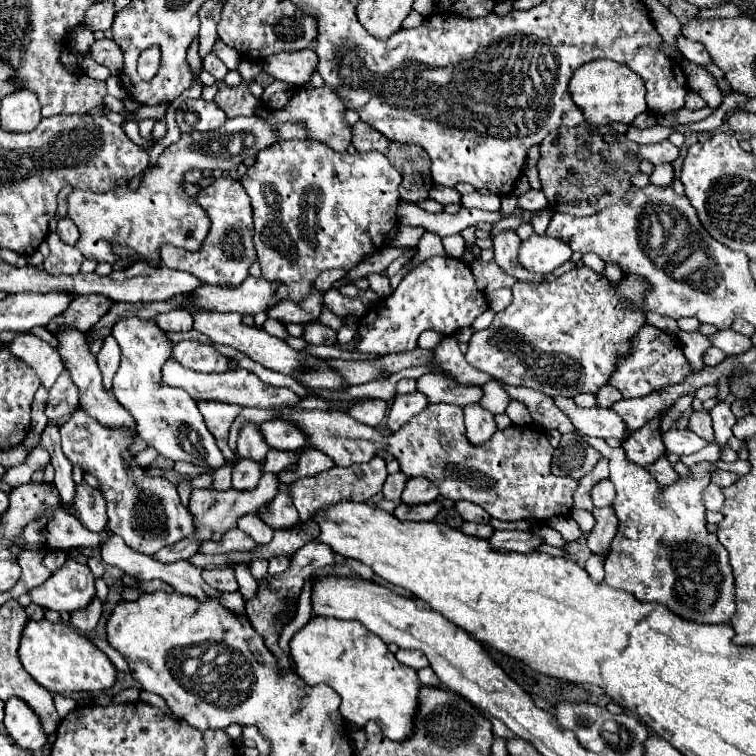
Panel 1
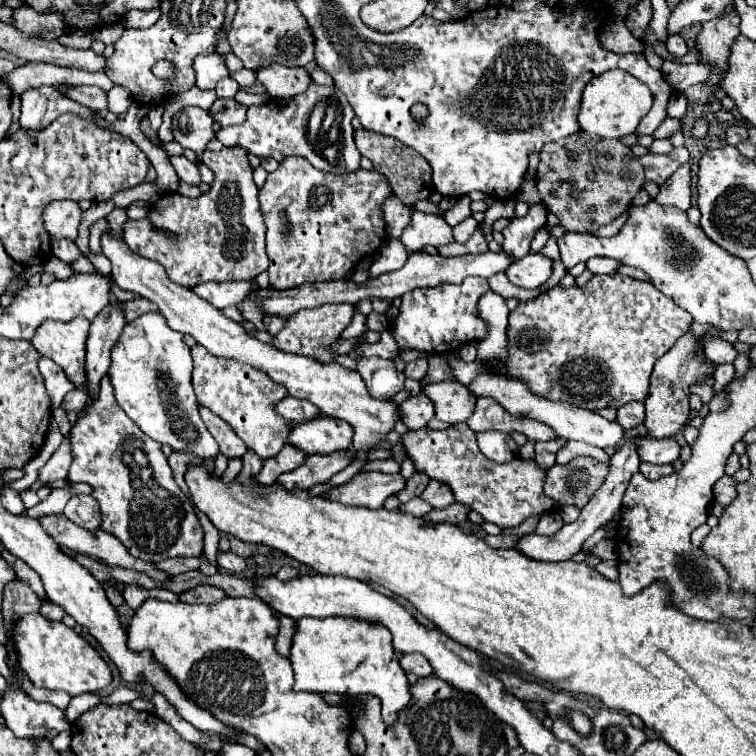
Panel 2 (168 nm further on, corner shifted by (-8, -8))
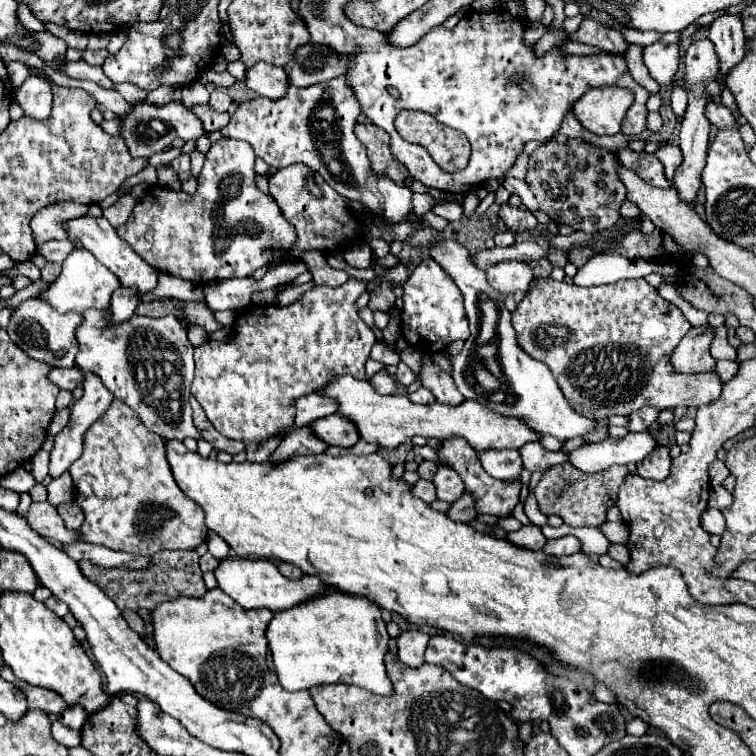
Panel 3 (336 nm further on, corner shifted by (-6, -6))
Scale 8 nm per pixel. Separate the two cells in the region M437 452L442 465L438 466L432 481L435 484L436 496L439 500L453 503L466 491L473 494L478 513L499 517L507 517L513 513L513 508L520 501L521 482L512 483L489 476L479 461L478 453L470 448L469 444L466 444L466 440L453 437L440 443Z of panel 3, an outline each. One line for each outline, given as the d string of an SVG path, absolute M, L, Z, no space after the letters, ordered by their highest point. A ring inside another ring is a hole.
M453 437L450 440L440 443L437 452L442 465L447 464L453 468L465 484L466 492L473 494L478 513L499 517L507 517L513 513L513 508L520 501L521 482L512 483L500 479L493 479L492 476L489 476L479 461L478 453L473 448L470 448L469 444L466 444L466 440Z
M447 464L438 466L432 481L436 487L436 496L441 501L453 503L466 491L459 474Z

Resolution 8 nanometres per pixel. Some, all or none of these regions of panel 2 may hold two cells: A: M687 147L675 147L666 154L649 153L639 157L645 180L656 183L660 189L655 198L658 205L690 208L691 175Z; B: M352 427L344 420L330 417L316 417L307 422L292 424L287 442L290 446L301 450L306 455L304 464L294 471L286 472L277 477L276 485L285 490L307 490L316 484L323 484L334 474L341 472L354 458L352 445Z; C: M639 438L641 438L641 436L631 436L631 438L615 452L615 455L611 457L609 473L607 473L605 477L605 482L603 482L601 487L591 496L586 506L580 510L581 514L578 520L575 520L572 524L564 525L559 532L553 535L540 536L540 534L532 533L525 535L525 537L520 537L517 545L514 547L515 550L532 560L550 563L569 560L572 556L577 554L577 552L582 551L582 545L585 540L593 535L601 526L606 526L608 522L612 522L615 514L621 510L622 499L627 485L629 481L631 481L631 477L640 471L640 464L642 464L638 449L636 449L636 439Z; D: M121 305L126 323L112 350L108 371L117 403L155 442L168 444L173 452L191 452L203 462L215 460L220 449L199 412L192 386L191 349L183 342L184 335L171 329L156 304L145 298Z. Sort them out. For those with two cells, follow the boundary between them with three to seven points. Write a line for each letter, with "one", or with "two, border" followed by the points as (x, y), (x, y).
A: two, border (687, 164), (685, 163), (677, 167), (661, 186)
B: two, border (350, 450), (343, 449), (330, 453), (313, 453), (306, 457)
C: one
D: two, border (157, 311), (143, 313), (126, 323)

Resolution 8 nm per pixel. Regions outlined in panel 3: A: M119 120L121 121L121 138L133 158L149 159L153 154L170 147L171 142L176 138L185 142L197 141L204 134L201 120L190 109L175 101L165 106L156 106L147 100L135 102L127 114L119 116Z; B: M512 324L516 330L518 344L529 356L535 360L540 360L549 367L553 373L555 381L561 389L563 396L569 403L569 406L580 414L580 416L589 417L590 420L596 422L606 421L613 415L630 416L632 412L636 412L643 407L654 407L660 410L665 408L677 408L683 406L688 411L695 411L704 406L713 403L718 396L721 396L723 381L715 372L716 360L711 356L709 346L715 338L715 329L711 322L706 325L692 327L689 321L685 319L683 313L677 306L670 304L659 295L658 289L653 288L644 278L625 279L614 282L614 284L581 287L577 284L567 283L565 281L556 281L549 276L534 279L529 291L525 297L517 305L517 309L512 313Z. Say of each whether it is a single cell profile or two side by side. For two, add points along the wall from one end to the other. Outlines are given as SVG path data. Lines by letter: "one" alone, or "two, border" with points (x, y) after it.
A: one
B: two, border (692, 327), (674, 347), (670, 354), (669, 362), (675, 370), (682, 373), (714, 371)

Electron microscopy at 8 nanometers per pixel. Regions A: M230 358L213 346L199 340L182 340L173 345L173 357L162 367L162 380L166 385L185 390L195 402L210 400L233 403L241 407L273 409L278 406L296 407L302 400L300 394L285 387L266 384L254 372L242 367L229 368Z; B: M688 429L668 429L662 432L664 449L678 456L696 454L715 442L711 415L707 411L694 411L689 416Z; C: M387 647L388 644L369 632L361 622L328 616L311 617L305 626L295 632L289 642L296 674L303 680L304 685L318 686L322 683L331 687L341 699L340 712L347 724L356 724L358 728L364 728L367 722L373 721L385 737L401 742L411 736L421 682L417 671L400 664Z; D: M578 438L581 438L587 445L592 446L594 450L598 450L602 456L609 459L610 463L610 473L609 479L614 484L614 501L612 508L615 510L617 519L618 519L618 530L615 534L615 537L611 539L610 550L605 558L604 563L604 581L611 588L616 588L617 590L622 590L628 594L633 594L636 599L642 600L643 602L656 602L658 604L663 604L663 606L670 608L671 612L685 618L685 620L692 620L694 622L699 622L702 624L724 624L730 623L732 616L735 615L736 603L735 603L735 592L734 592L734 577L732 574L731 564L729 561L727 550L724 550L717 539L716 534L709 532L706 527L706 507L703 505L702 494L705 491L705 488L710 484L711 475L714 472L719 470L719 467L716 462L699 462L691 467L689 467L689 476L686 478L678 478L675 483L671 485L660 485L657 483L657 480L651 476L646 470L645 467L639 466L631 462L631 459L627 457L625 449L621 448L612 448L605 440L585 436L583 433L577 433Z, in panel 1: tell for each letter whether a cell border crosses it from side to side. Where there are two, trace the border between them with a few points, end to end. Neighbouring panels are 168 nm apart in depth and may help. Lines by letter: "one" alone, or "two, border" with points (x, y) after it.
A: two, border (171, 357), (195, 372), (219, 373), (230, 369)
B: two, border (688, 429), (695, 432), (707, 445)
C: one
D: one

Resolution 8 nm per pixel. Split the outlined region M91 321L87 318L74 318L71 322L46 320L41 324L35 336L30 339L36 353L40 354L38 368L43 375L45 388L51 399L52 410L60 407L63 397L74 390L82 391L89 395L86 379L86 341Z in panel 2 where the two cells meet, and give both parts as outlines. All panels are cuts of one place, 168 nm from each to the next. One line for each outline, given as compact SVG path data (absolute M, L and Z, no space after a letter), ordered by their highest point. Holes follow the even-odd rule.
M83 317L74 318L71 322L46 320L44 324L39 326L35 336L30 339L36 353L42 357L51 358L51 361L62 368L67 375L67 379L75 386L75 390L82 391L88 395L89 389L84 364L86 363L86 341L90 324L91 321Z
M40 357L38 361L40 374L43 375L45 388L51 399L52 410L60 407L63 397L68 392L75 390L75 386L67 379L67 375L62 368L51 361L51 358Z

